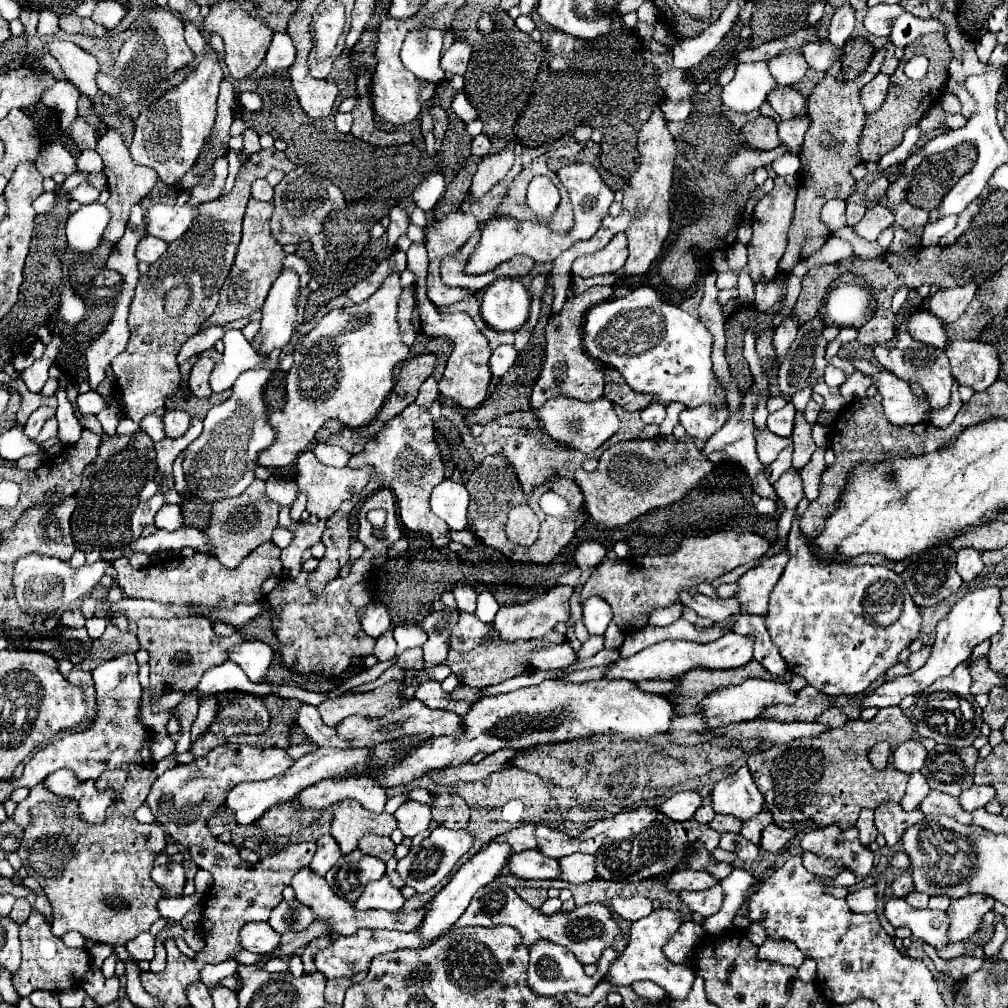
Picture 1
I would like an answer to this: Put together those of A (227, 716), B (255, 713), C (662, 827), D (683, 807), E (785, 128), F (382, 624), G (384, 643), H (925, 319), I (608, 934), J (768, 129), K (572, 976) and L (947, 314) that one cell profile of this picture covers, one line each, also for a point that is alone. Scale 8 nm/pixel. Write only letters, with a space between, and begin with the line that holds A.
A B
C
D
E
F
G
H
I
J
K
L

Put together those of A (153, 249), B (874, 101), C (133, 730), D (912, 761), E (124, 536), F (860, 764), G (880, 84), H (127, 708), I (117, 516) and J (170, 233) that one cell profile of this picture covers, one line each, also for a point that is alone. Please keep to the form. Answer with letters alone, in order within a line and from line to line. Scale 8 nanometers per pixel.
A
B G
C H
D
E I
F
J

